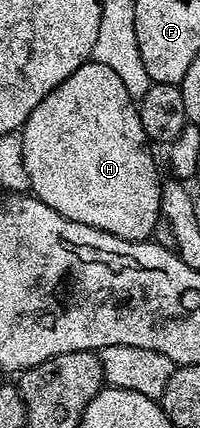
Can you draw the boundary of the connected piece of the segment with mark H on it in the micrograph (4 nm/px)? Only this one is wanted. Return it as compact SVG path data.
M88 60L81 65L74 73L67 75L35 111L31 111L29 118L25 120L23 128L20 130L23 139L23 167L27 167L27 179L32 196L38 197L47 207L59 211L68 221L83 223L87 227L95 227L99 231L107 231L119 239L128 241L148 241L154 236L153 232L157 229L157 221L162 220L161 216L161 182L162 174L157 174L157 165L153 162L154 150L143 131L143 123L139 123L139 111L137 110L137 101L131 95L127 95L127 87L123 87L123 82L119 80L119 75L111 71L111 67L103 67L103 63L95 60Z

